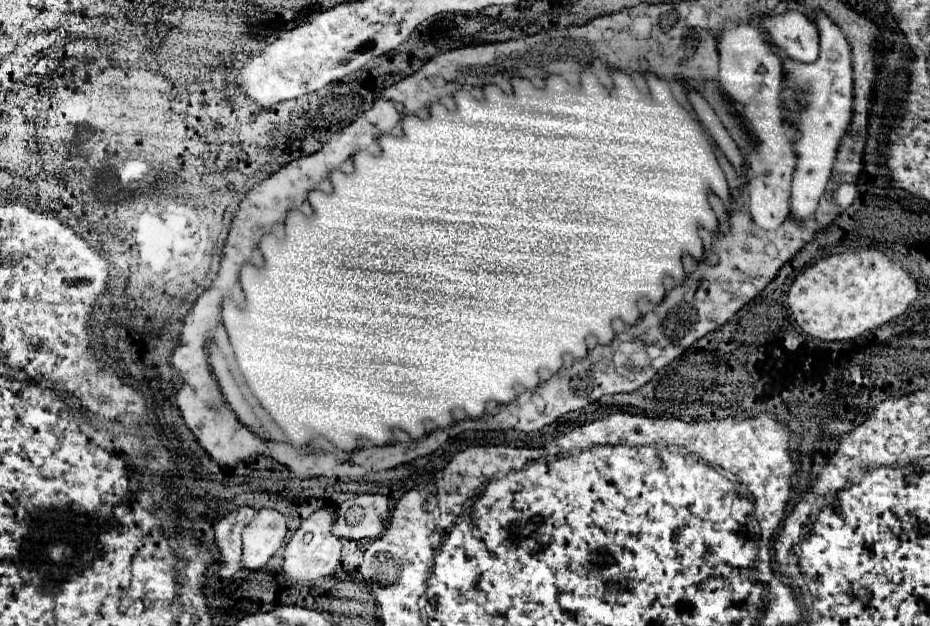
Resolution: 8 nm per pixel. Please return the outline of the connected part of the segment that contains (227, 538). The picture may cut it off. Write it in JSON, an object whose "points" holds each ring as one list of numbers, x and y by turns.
{"points":[[240,506,216,524,216,544,222,552,220,578,230,578,242,562,242,530,256,516,256,508]]}

